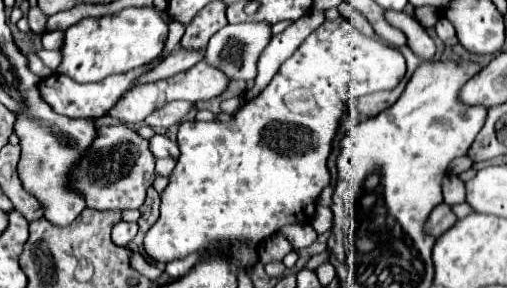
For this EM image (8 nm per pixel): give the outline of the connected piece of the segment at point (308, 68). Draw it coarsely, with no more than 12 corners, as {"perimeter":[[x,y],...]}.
{"perimeter":[[344,17],[250,103],[194,121],[154,261],[310,223],[348,101],[406,61]]}

